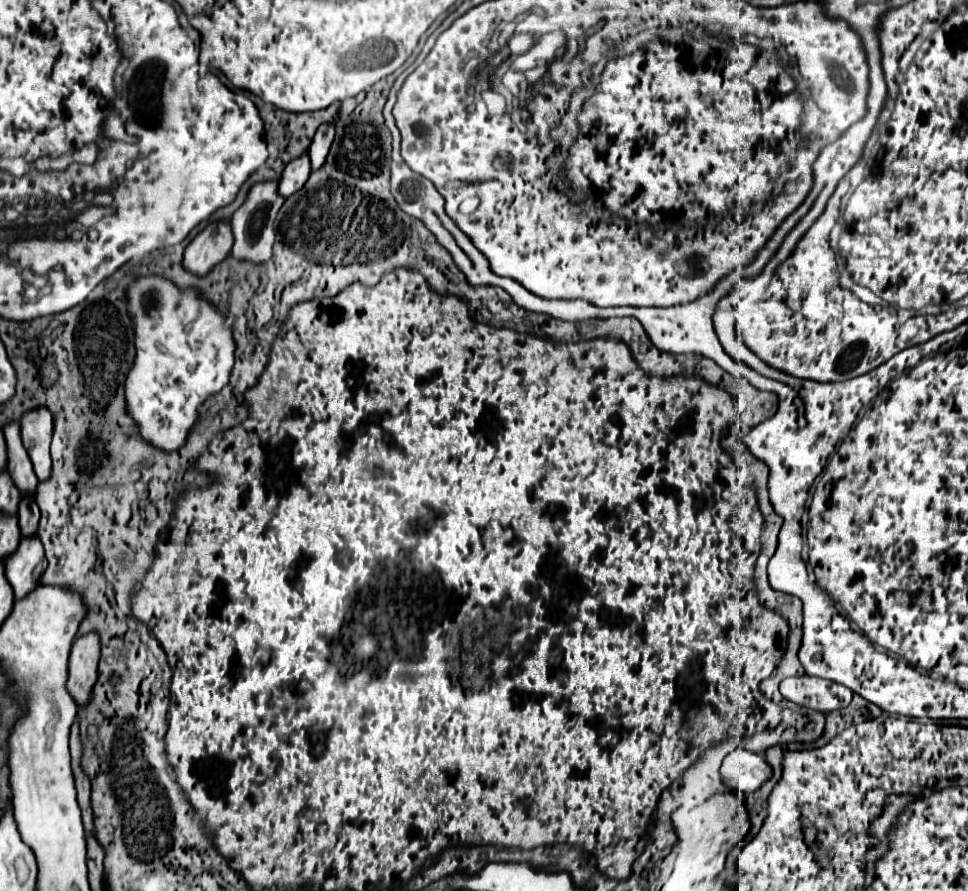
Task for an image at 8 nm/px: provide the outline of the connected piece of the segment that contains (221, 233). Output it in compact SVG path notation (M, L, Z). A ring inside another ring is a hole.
M213 222L199 232L183 254L183 268L199 278L209 274L231 252L233 236L229 222Z

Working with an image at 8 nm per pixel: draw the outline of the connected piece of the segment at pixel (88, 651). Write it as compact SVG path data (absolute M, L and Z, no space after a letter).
M95 630L75 636L69 654L69 692L77 696L79 706L89 704L91 688L97 680L97 662L101 658L101 638Z

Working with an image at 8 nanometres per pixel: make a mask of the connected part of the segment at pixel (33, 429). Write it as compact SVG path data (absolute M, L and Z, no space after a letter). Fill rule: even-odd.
M33 410L33 414L25 414L21 418L21 438L23 446L33 462L35 476L39 482L47 482L51 476L51 454L49 454L49 442L51 442L51 430L53 420L49 418L49 410Z

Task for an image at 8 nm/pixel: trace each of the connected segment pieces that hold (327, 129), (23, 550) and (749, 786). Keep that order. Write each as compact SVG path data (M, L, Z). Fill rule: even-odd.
M325 124L325 126L319 126L315 138L313 138L313 144L309 148L309 158L311 158L311 170L317 172L325 158L327 158L327 152L329 152L329 146L333 142L333 136L335 136L335 128Z
M23 538L21 546L17 548L17 554L13 558L9 558L9 562L5 562L5 576L15 590L15 600L31 594L39 586L39 578L43 576L43 572L45 572L45 556L43 556L41 540L39 538Z
M737 748L723 760L719 778L727 790L747 796L759 790L771 778L771 766L765 762L763 756Z

